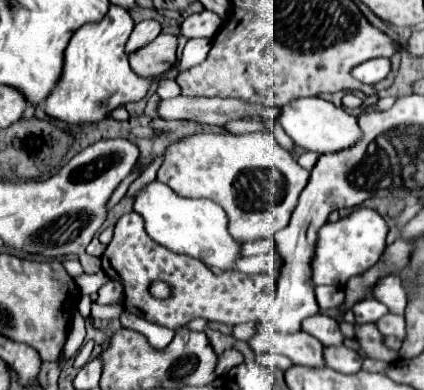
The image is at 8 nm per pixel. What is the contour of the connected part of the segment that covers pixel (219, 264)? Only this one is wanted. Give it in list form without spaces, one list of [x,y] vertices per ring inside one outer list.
[[[154,180],[136,194],[132,210],[144,218],[144,228],[152,240],[176,254],[198,258],[208,268],[212,266],[220,270],[230,270],[236,258],[240,258],[240,242],[236,242],[228,232],[226,212],[212,200],[176,196],[176,192],[172,192],[172,188],[168,188],[164,182]]]

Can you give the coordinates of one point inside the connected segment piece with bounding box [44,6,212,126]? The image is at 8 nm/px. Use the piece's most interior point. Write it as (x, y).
(97, 78)

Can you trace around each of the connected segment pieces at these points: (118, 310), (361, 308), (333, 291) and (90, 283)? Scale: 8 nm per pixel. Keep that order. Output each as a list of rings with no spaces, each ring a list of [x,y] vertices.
[[[92,302],[92,316],[98,320],[110,320],[110,318],[118,318],[124,312],[122,306],[98,306],[96,302]]]
[[[364,298],[362,302],[354,304],[352,312],[354,312],[358,324],[366,324],[366,322],[376,322],[380,316],[384,316],[388,312],[388,308],[374,298]]]
[[[316,286],[316,300],[322,310],[338,308],[344,302],[344,290],[338,286]]]
[[[98,272],[98,274],[82,274],[76,278],[76,284],[80,288],[82,294],[96,294],[100,290],[102,284],[106,284],[108,278],[104,276],[104,272]]]

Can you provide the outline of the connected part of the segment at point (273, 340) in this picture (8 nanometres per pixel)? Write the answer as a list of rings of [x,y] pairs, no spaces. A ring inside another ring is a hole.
[[[272,332],[268,336],[268,348],[272,352],[288,356],[294,364],[302,366],[324,366],[322,358],[322,344],[306,334],[306,332],[294,332],[294,334],[284,334],[284,332]]]

